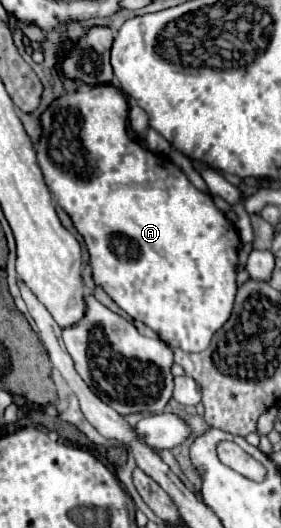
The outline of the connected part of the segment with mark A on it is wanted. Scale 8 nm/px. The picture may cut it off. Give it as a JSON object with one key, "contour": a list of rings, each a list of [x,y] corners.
{"contour":[[[99,84],[89,90],[75,90],[75,92],[65,92],[57,100],[53,100],[47,110],[39,116],[41,122],[41,138],[33,146],[37,152],[37,162],[41,166],[43,178],[47,188],[51,190],[55,204],[59,204],[75,224],[77,232],[83,236],[87,250],[89,250],[89,266],[93,272],[93,282],[103,288],[113,302],[125,310],[131,318],[137,322],[143,322],[149,326],[165,344],[171,348],[181,348],[185,352],[203,352],[207,344],[211,342],[211,336],[229,320],[231,310],[233,310],[233,300],[237,292],[235,276],[237,276],[237,246],[239,246],[239,234],[235,226],[225,218],[225,214],[213,204],[211,194],[197,190],[187,176],[165,156],[157,156],[145,148],[141,148],[137,142],[129,138],[129,148],[127,148],[127,98],[123,92],[111,84]]]}

